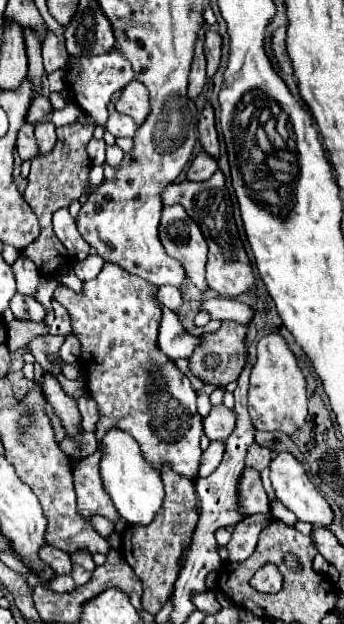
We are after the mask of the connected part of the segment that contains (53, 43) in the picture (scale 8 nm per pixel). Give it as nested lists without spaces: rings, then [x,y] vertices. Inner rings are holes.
[[[49,32],[47,34],[47,40],[43,42],[43,66],[45,66],[45,72],[51,74],[53,70],[59,70],[67,64],[67,50],[65,50],[65,44],[59,42],[59,38]]]

